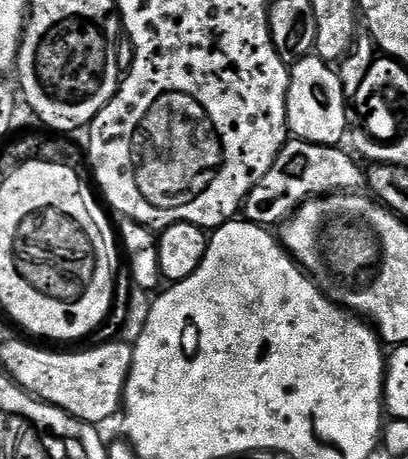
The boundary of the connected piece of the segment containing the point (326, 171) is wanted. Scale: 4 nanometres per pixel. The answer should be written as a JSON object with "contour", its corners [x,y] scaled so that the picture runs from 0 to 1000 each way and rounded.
{"contour":[[[711,301],[684,331],[672,362],[605,427],[593,455],[600,477],[654,497],[669,495],[667,488],[681,492],[770,427],[890,412],[897,401],[895,377],[887,366],[882,375],[880,362],[841,331],[843,327],[833,318],[799,320]]]}

